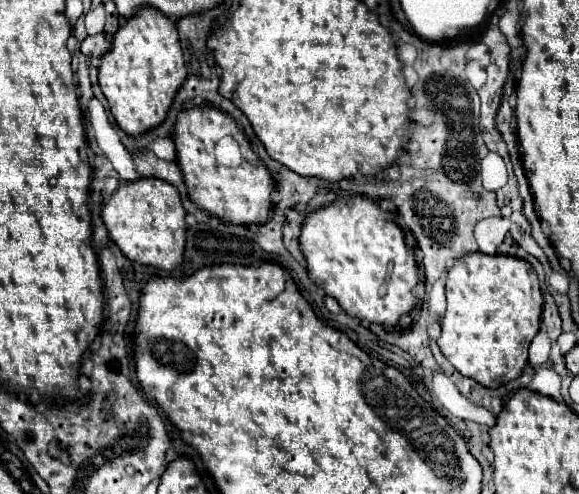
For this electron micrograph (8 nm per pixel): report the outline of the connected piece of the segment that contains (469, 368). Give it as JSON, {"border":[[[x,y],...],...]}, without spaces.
{"border":[[[468,252],[448,270],[446,298],[448,308],[442,318],[442,334],[436,342],[442,354],[452,362],[452,366],[460,374],[480,382],[486,388],[498,388],[518,378],[524,364],[528,362],[528,346],[540,328],[540,314],[544,304],[538,276],[532,270],[530,262],[504,254],[490,256],[484,252]]]}

